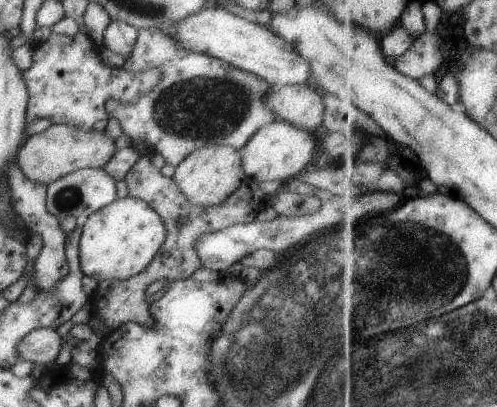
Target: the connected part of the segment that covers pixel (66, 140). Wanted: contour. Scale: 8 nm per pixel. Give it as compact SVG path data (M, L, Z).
M56 124L26 137L17 152L17 164L26 178L48 186L78 169L103 168L115 152L115 140L112 140L106 132L100 134L100 132L85 131L72 125Z

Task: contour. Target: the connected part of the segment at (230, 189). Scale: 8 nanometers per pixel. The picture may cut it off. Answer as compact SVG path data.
M204 146L200 150L194 150L188 155L178 166L172 176L176 186L180 188L180 192L186 195L190 202L194 202L196 206L202 208L210 208L216 206L220 202L224 202L230 194L234 194L242 180L244 180L245 172L242 166L242 151L230 148L230 146Z

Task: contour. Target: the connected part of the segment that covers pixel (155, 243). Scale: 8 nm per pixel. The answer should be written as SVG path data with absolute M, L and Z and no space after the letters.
M117 198L112 204L93 212L84 224L79 242L79 257L83 274L96 280L124 280L146 270L146 267L156 258L167 236L166 227L160 215L152 210L143 200L132 198Z

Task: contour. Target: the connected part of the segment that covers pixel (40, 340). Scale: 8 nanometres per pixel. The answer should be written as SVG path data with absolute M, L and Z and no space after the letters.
M40 328L22 338L18 345L18 358L38 365L48 366L54 362L64 346L56 329Z

